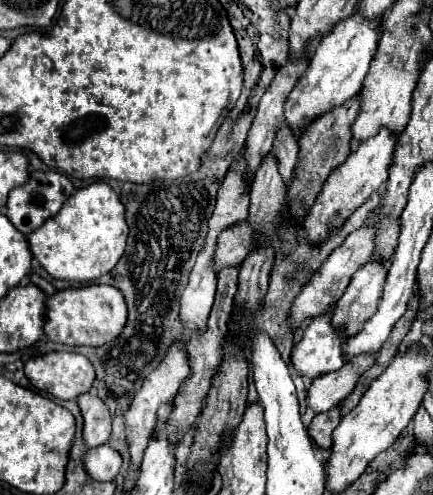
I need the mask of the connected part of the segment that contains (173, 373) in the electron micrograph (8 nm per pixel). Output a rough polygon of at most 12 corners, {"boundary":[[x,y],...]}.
{"boundary":[[177,341],[125,413],[133,469],[157,427],[157,409],[189,375]]}

